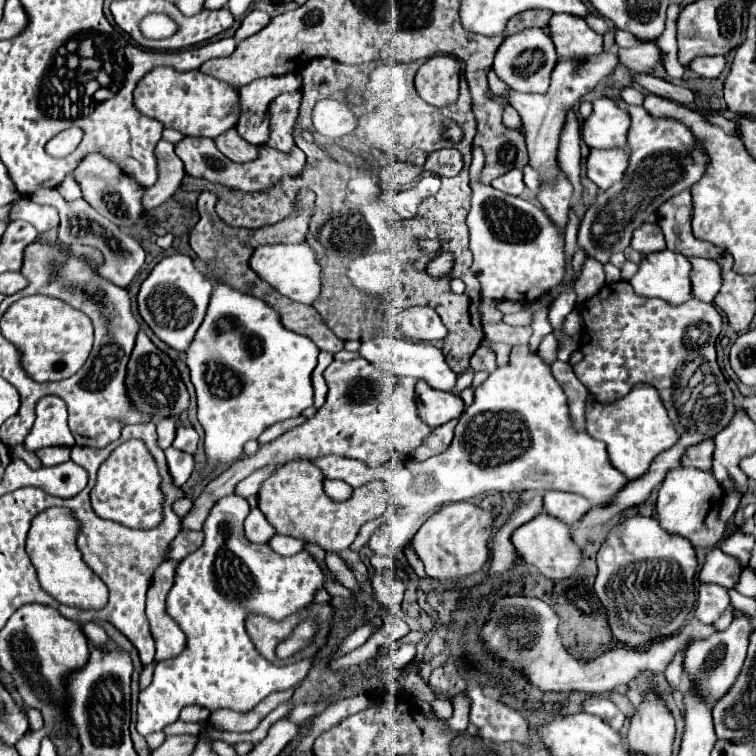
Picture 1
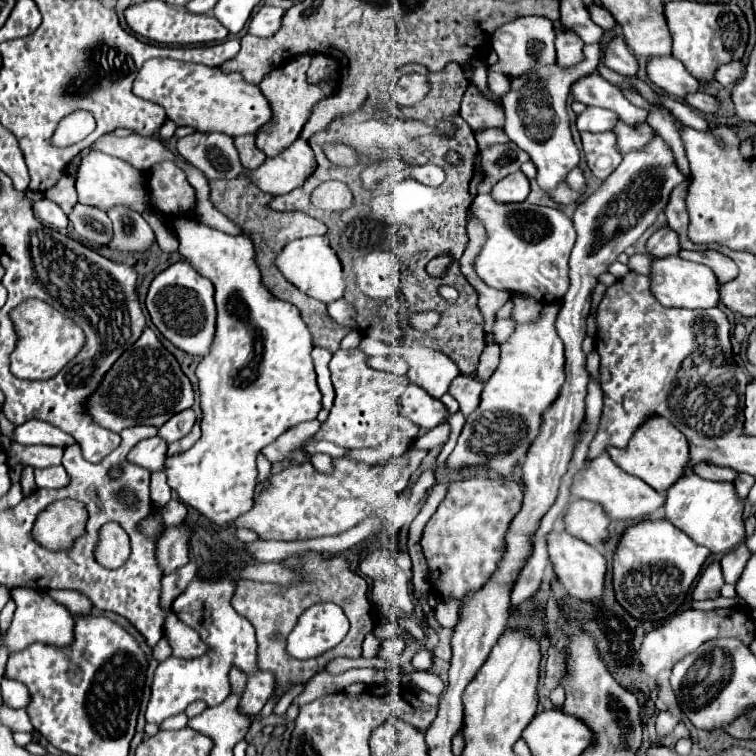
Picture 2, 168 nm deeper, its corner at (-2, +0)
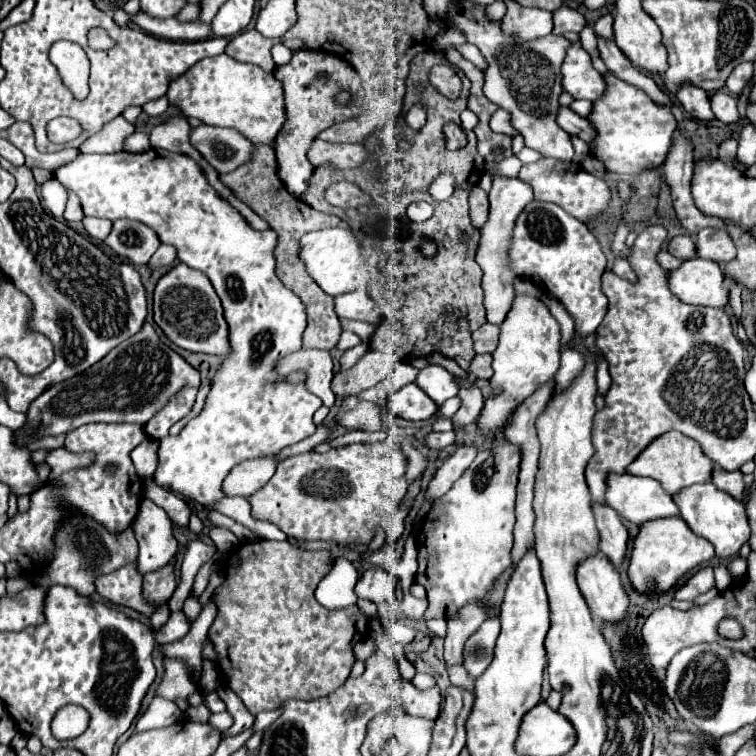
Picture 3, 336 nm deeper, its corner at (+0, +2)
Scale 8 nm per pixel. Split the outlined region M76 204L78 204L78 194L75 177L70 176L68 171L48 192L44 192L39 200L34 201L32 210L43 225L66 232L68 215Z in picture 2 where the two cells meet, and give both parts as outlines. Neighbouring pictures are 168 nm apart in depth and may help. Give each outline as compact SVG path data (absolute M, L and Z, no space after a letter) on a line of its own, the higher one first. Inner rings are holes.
M69 171L64 173L61 179L52 186L43 196L50 198L63 209L66 215L70 215L73 207L78 204L78 194L75 187L75 177L70 176Z
M46 196L40 197L39 200L34 201L32 210L34 210L36 218L39 219L43 225L51 229L66 232L69 222L68 215L63 212L59 204L56 204L53 200L50 200L50 198Z

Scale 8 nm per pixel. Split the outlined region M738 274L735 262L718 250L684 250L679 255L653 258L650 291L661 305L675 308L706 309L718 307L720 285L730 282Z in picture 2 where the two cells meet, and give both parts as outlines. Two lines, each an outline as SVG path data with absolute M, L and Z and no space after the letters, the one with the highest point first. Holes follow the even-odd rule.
M684 250L679 251L679 255L683 260L692 261L699 264L708 266L711 271L717 276L719 284L730 282L738 274L738 267L735 262L718 252L718 250Z
M678 255L653 258L648 276L650 278L650 291L663 306L690 309L706 309L719 306L719 281L713 271L704 264L683 260Z

